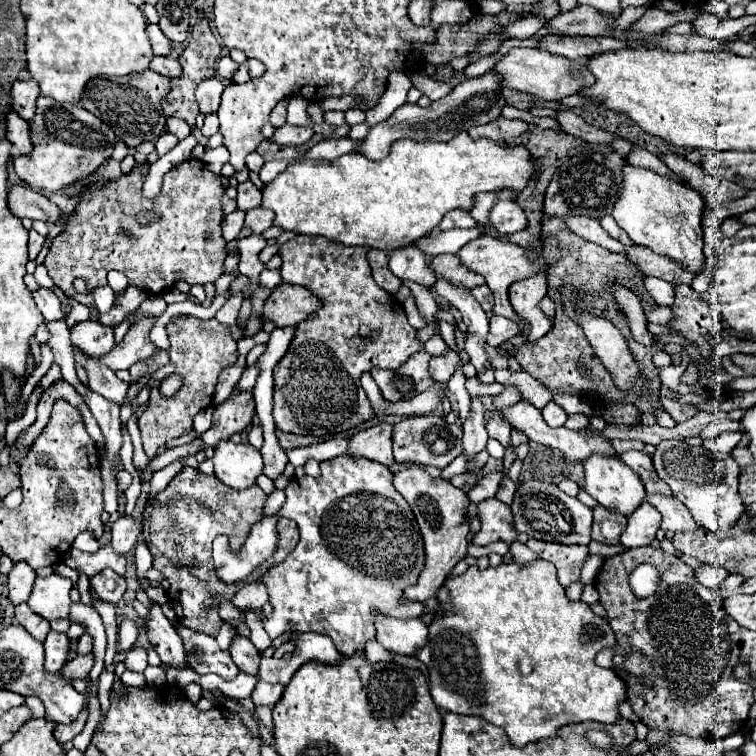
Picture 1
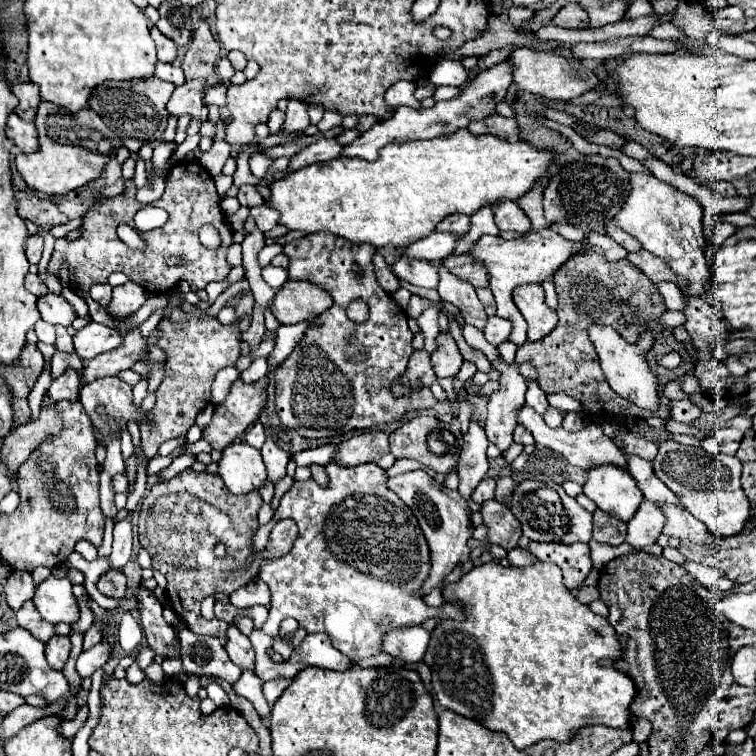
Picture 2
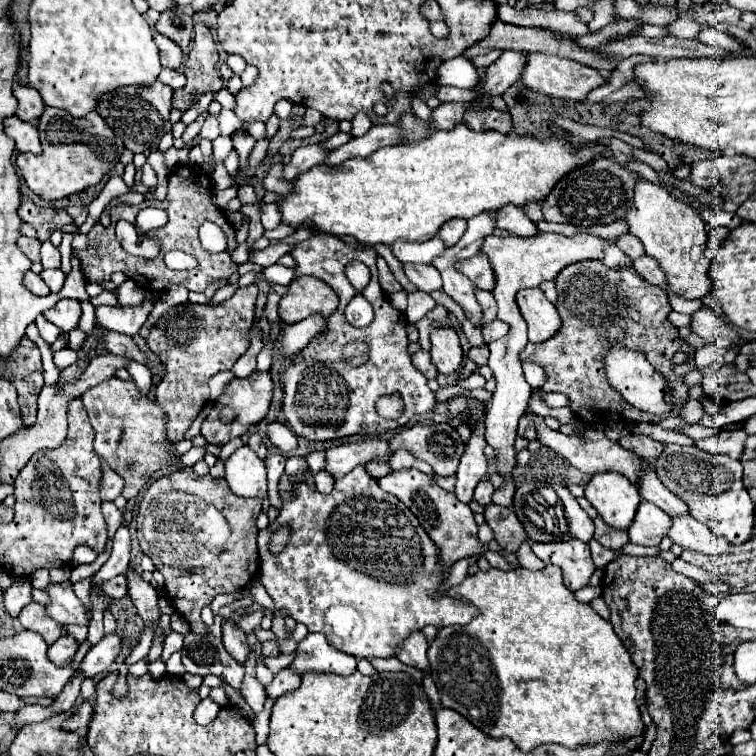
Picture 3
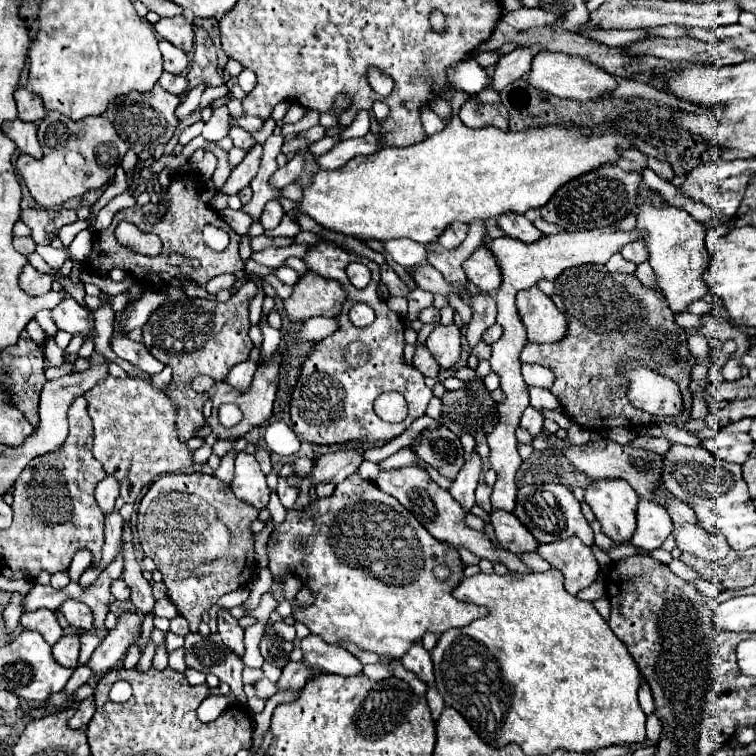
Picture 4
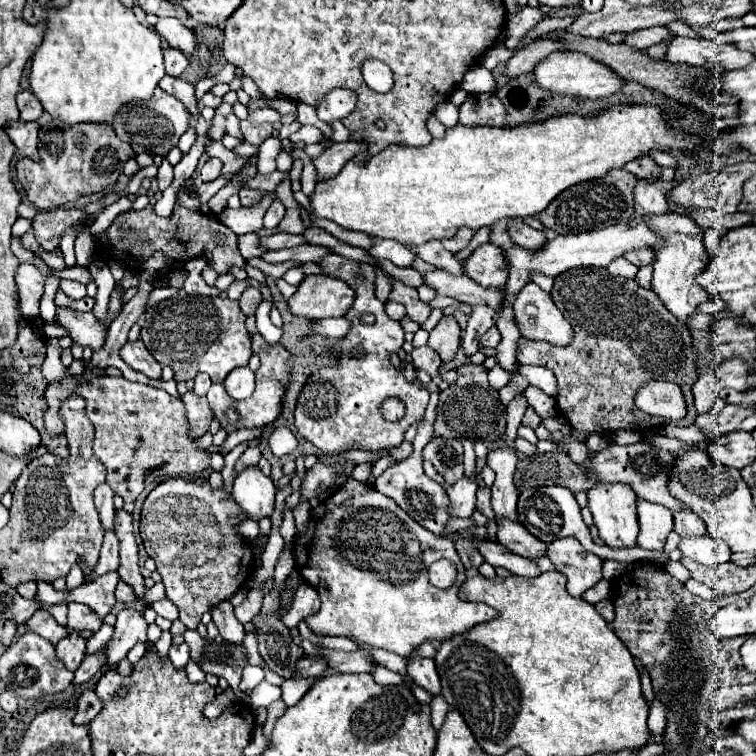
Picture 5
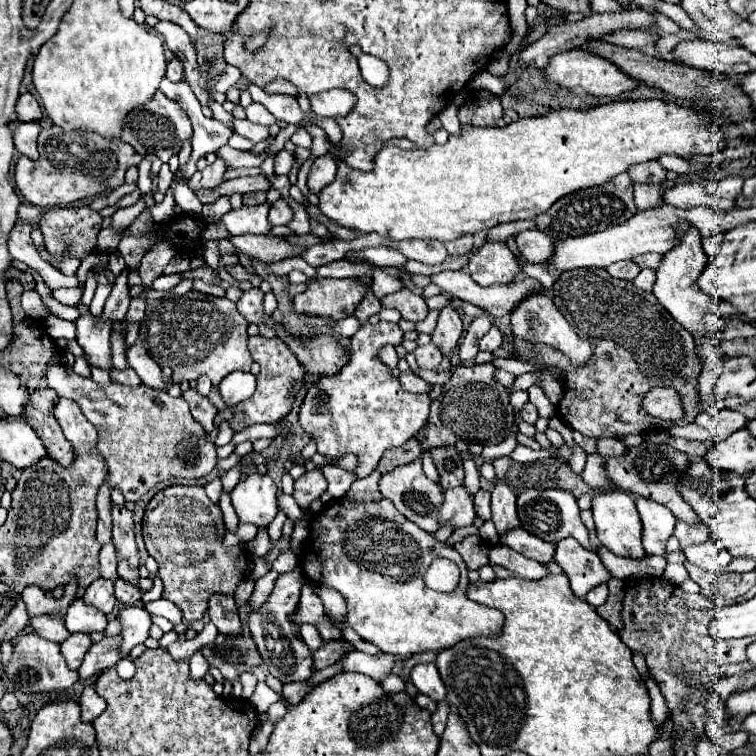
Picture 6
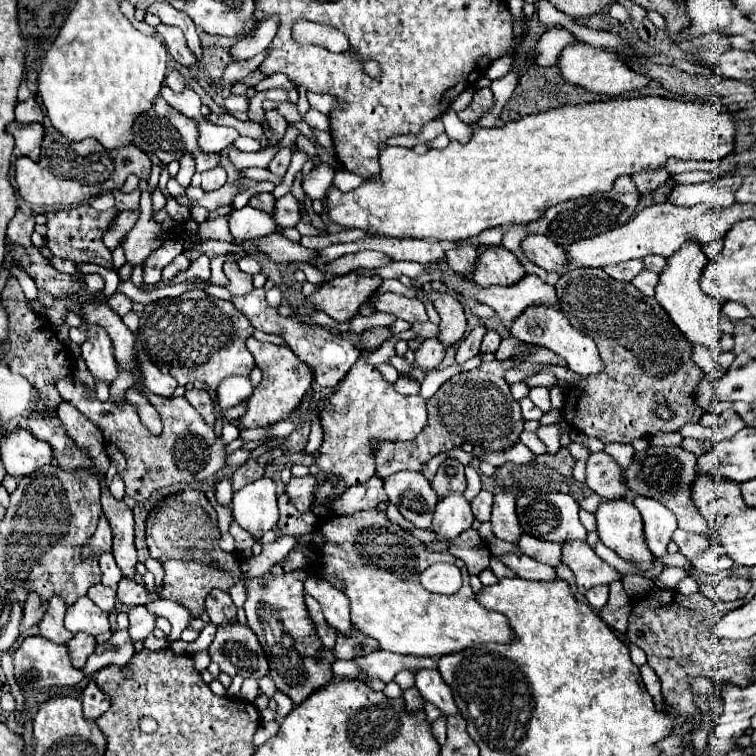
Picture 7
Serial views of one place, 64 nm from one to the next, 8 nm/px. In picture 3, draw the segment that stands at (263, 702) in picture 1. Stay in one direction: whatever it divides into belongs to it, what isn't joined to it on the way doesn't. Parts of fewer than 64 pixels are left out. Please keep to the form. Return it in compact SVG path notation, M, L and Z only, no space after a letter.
M284 668L274 676L272 684L266 688L266 694L272 698L280 698L280 696L296 690L300 686L300 678L302 678L302 674L292 672L290 668Z

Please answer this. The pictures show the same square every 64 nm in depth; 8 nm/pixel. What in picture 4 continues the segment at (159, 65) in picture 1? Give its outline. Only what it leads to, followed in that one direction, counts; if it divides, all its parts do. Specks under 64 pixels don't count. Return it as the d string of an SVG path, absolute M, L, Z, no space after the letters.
M164 72L162 76L160 76L160 80L158 80L158 84L164 88L164 90L168 90L170 94L176 94L176 96L184 96L184 94L188 94L188 82L186 82L186 78L182 76L182 74L168 74L168 72Z

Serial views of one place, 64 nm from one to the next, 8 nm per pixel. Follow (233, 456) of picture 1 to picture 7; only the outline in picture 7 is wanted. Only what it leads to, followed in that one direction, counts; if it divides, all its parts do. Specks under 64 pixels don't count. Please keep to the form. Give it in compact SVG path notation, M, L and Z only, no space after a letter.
M266 476L246 484L234 494L232 512L234 522L250 532L256 540L260 540L264 532L272 530L278 522L276 484Z

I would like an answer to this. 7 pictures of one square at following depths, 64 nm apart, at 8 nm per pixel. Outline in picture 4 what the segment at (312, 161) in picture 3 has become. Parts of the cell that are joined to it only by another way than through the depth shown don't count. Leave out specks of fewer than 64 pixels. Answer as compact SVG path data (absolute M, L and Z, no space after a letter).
M296 154L284 168L278 168L270 178L268 178L268 184L272 188L284 188L288 184L292 184L304 170L304 156L302 154Z

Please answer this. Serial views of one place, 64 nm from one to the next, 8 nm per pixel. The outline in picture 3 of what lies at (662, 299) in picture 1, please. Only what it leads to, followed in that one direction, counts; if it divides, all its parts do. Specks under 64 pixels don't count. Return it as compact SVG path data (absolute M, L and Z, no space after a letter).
M668 296L670 306L674 312L682 312L682 314L694 314L696 310L700 310L704 304L702 300L676 300L674 296Z

